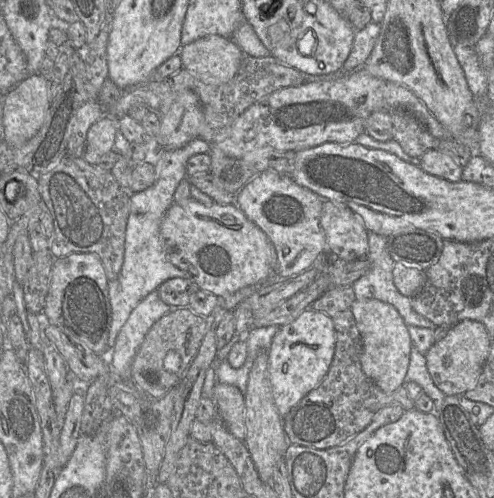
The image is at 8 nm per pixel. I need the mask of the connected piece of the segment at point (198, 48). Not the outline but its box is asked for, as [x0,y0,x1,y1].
[181,35,244,85]

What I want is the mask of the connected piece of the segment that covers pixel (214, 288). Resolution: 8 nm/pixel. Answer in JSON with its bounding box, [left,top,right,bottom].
[161,198,271,297]

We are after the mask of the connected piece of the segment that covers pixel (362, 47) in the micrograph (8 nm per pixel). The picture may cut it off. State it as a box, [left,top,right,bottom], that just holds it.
[335,22,381,73]

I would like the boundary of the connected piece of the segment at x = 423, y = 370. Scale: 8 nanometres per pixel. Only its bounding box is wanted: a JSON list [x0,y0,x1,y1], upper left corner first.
[405,347,446,412]

